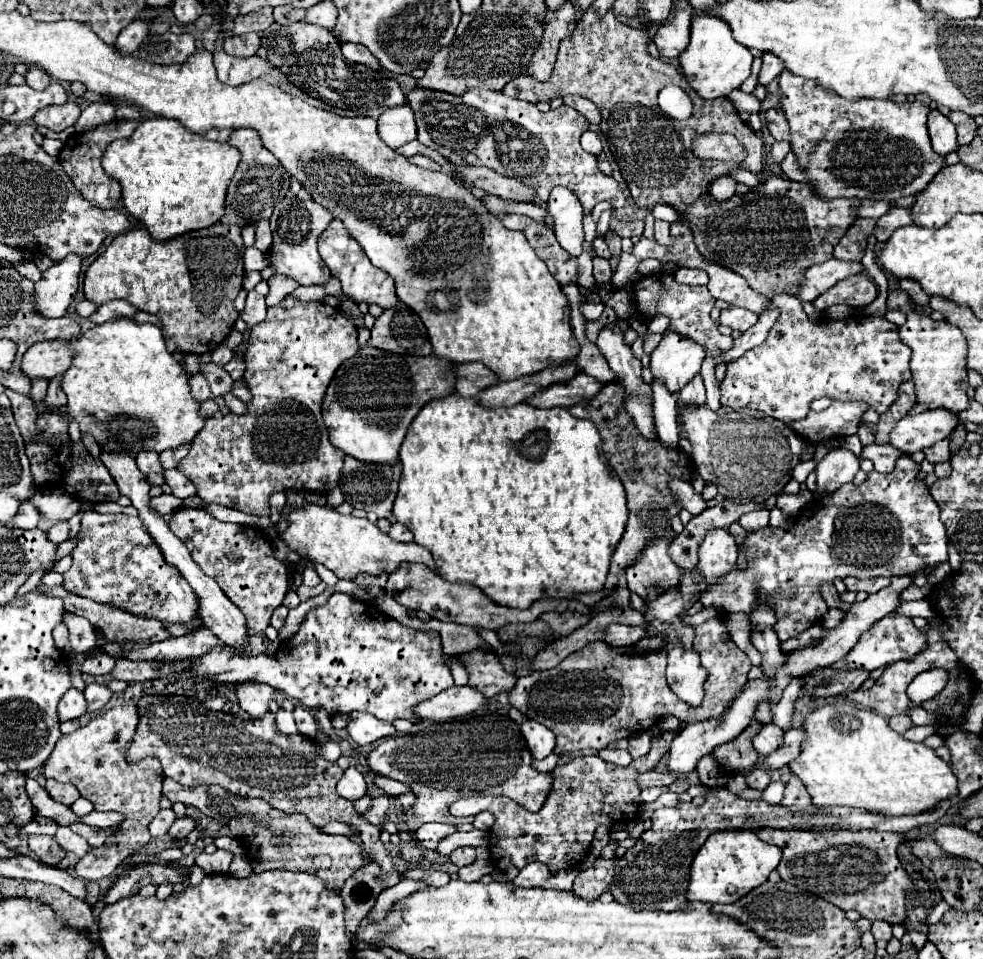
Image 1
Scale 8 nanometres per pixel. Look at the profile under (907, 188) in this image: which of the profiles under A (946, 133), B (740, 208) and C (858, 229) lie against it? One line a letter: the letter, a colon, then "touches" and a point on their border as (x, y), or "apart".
A: touches (930, 138)
B: touches (830, 198)
C: apart

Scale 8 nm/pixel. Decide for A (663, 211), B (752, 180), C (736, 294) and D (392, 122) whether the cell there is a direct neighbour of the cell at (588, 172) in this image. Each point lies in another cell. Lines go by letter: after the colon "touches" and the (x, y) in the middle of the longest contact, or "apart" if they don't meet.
A: apart
B: apart
C: touches (518, 98)
D: touches (414, 118)

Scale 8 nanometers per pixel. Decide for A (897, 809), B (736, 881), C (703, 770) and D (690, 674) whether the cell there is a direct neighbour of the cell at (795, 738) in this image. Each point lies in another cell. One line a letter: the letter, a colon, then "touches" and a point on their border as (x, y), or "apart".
A: touches (801, 745)
B: apart
C: apart
D: apart

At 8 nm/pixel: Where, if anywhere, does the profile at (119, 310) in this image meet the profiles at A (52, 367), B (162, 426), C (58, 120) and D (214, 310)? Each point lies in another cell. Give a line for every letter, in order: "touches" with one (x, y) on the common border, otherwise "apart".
A: apart
B: touches (113, 319)
C: apart
D: touches (120, 299)

